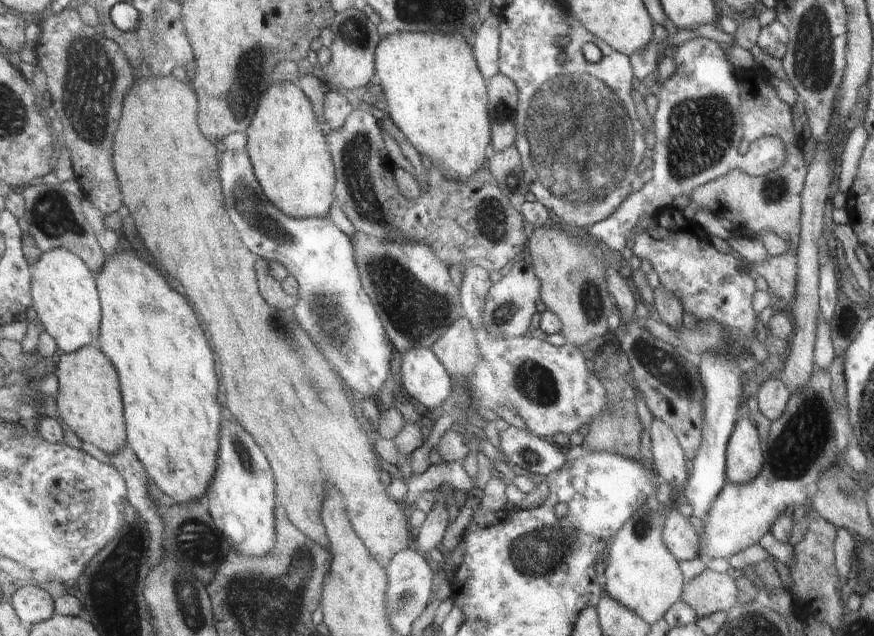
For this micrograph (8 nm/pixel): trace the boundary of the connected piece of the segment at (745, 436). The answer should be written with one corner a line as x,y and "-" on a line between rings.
738,420
728,447
728,481
737,484
748,484
758,477
764,469
764,456
760,450
760,440
756,428
750,420

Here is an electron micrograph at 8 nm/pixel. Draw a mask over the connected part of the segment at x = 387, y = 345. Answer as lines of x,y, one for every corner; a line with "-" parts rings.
228,152
224,156
222,174
226,178
222,182
230,214
234,226
242,230
246,246
260,258
284,266
300,285
300,300
292,308
292,312
298,314
298,322
314,334
314,342
318,342
322,354
334,362
334,370
342,374
342,380
356,400
369,396
376,399
390,376
394,346
382,328
384,324
380,324
376,304
370,302
370,294
364,284
360,284
350,238
338,230
328,214
322,218
292,218
278,210
268,196
264,196
244,152

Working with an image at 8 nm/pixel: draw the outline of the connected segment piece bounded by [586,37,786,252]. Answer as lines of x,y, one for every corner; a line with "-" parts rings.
699,37
679,45
669,52
670,58
676,62
676,72
660,86
658,108
653,118
652,132
656,136
656,144
652,151
653,177
641,190
630,194
618,210
609,218
597,221
586,229
589,237
607,246
611,251
621,252
631,243
626,239
632,230
644,218
654,217
662,209
668,209
678,196
686,196
689,205
694,209
692,222
714,234
714,238
724,243
734,237
734,227
726,220
706,216
693,198
692,191
718,176
735,169
748,175
764,176
780,164
784,164
784,144
780,138
765,136
749,147
746,155
739,154
740,138
742,138
742,122
740,122
740,82
734,72
734,66
726,60
726,54
712,39

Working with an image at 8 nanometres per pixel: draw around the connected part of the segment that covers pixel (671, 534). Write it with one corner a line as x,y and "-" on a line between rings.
670,509
666,518
663,538
665,546
669,548
677,560
692,560
700,554
698,534
692,528
690,520
684,518
678,509

